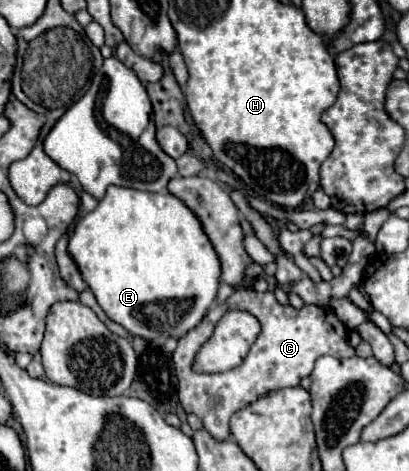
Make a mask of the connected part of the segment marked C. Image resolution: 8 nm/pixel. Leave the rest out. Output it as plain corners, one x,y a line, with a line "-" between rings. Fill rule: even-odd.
241,288
241,290
235,290
227,302
223,306
213,306
211,312
205,314
205,318
193,328
189,330
185,336
179,338
179,344
173,352
173,362
175,362
175,372
177,372
177,380
179,380
179,402
183,406
183,410
187,414
197,414
205,426
205,430
215,438
215,440
227,440
229,438
229,418
233,416
233,412
245,408
247,404
259,400
261,396
265,396
265,392
275,392
275,390
281,390
281,388
291,388
291,386
299,386
301,378
309,376
313,372
313,364
319,356
323,354
331,354
335,358
351,358
355,356
355,348
349,344
349,336
347,336
347,342
345,342
345,332
349,334
349,330
345,328
345,324
335,316
335,312
331,308
319,308
319,306
303,306
303,308
293,308
293,306
281,306
273,292
263,292
263,294
257,294
255,290
247,290
247,288
-
231,308
243,308
247,312
251,312
259,322
261,322
261,334
257,338
257,342
253,344
247,360
229,370
229,372
221,372
221,374
199,374
199,372
193,372
193,360
195,360
195,354
199,350
199,346
209,338
209,334
213,332
215,324
219,322
219,318
231,310

